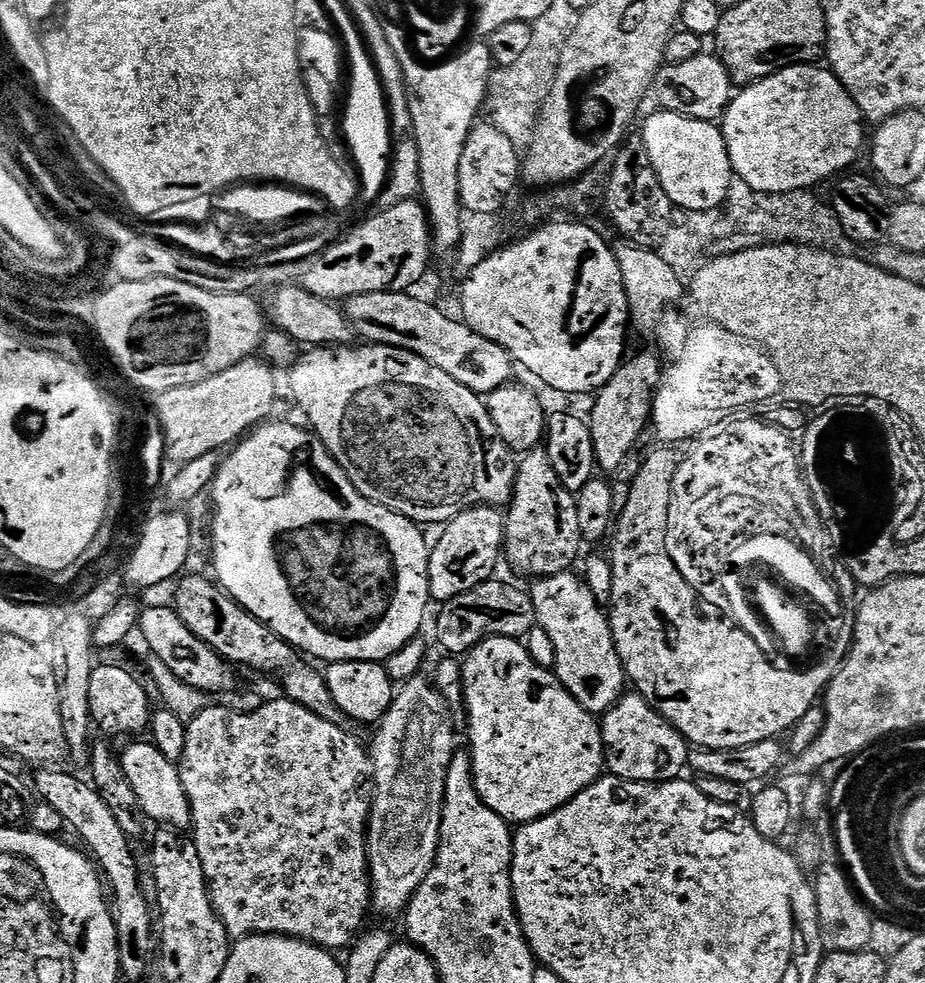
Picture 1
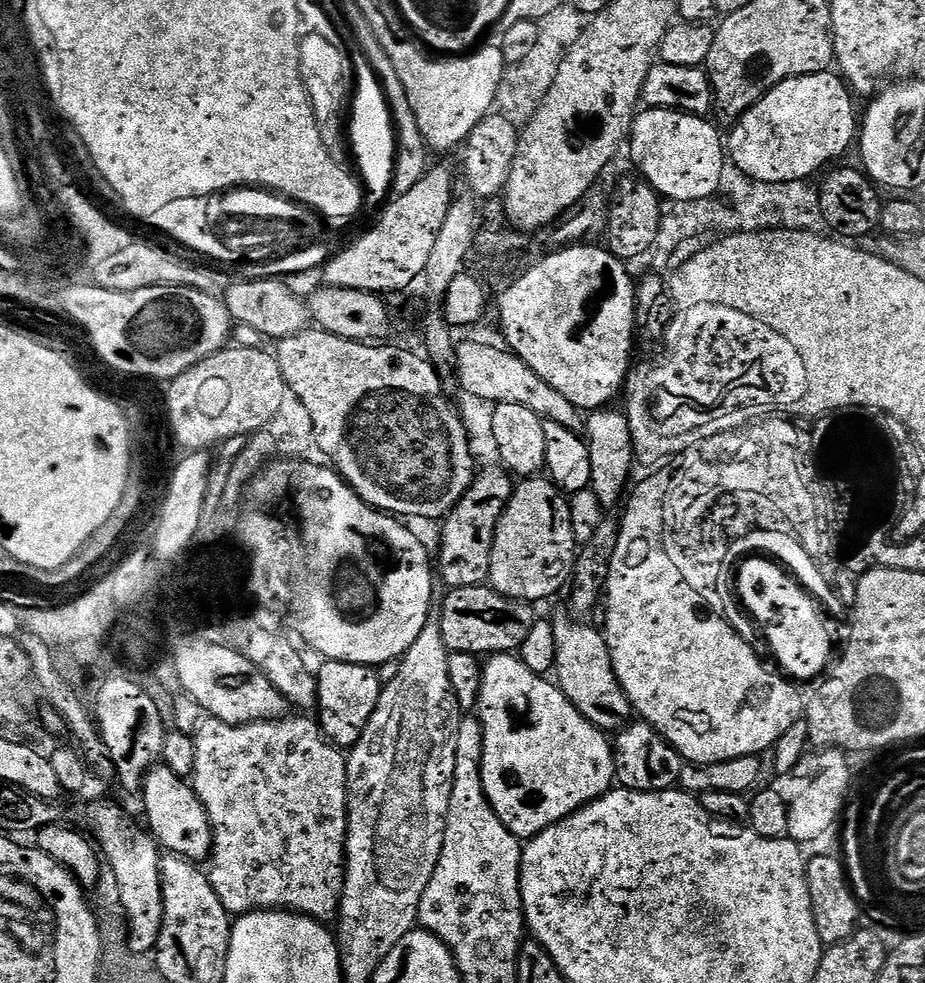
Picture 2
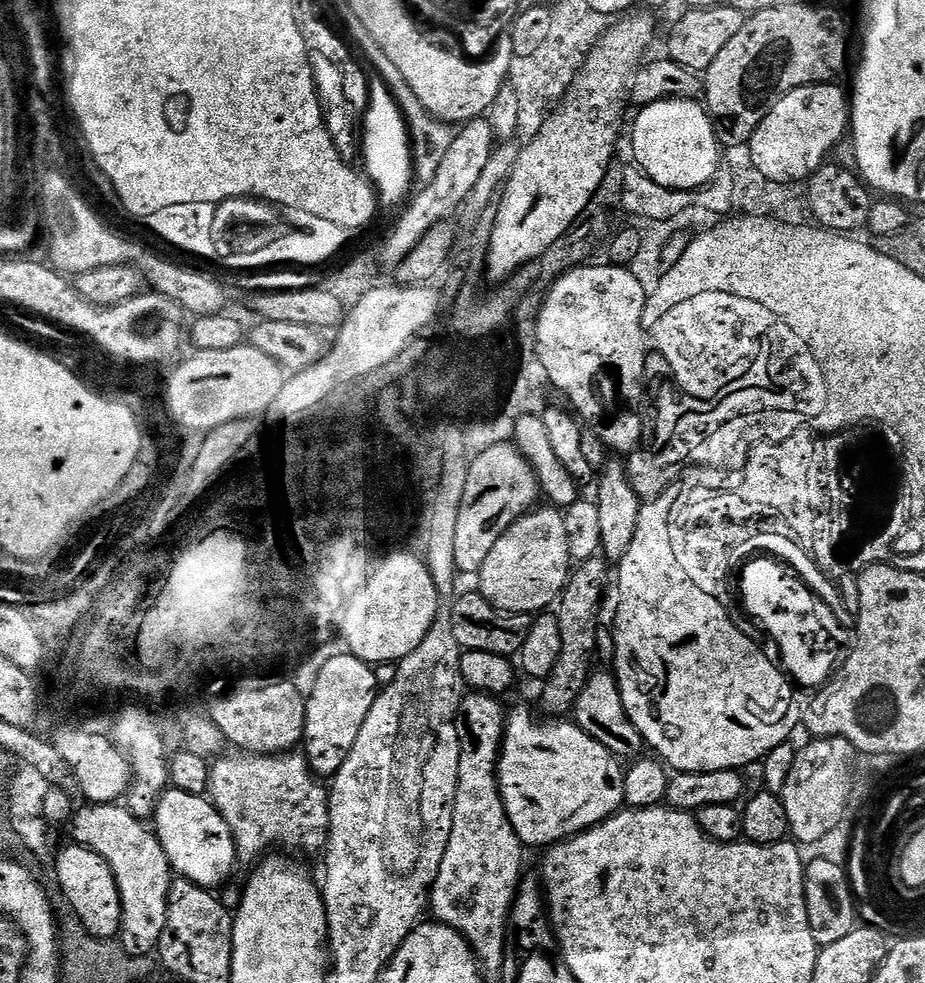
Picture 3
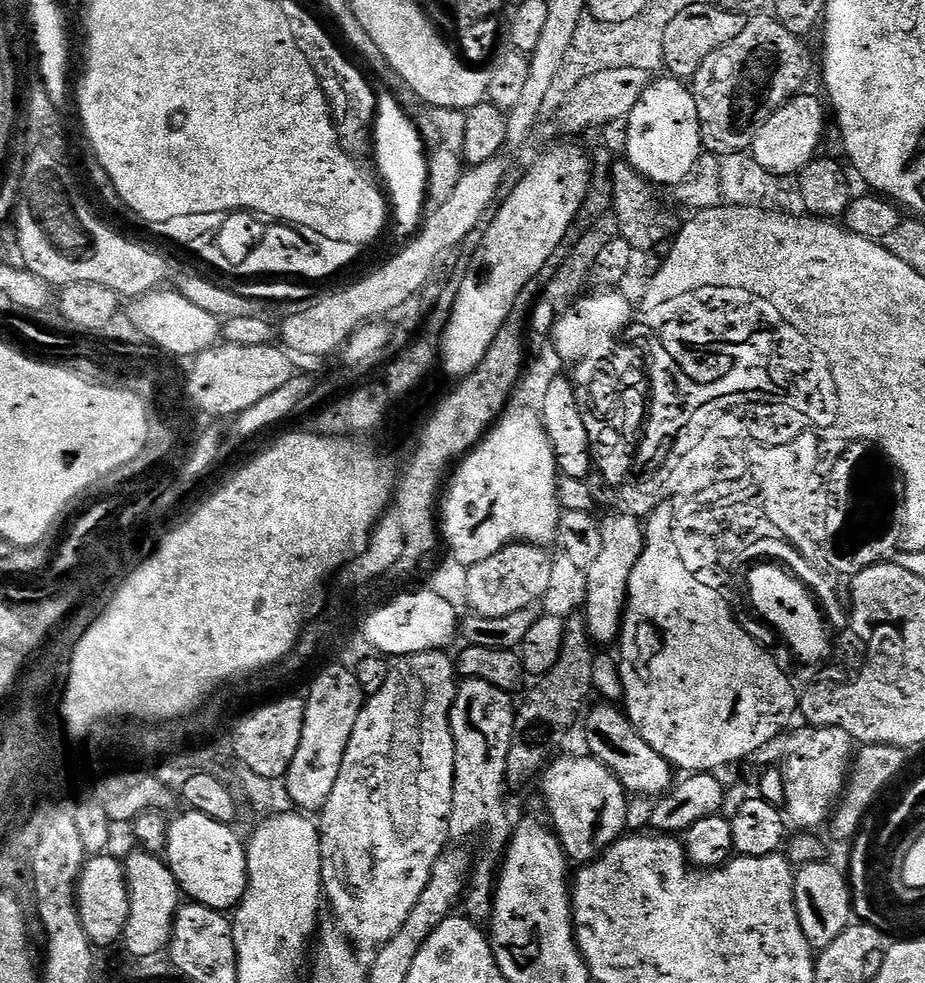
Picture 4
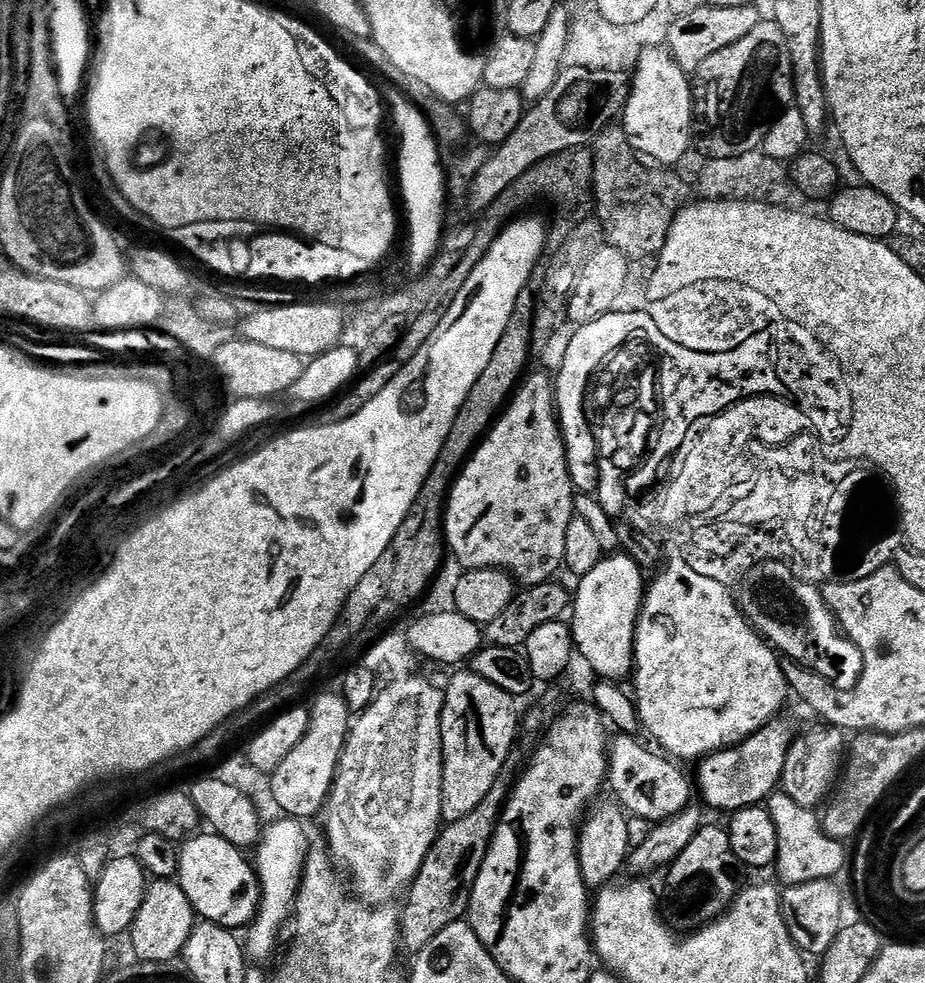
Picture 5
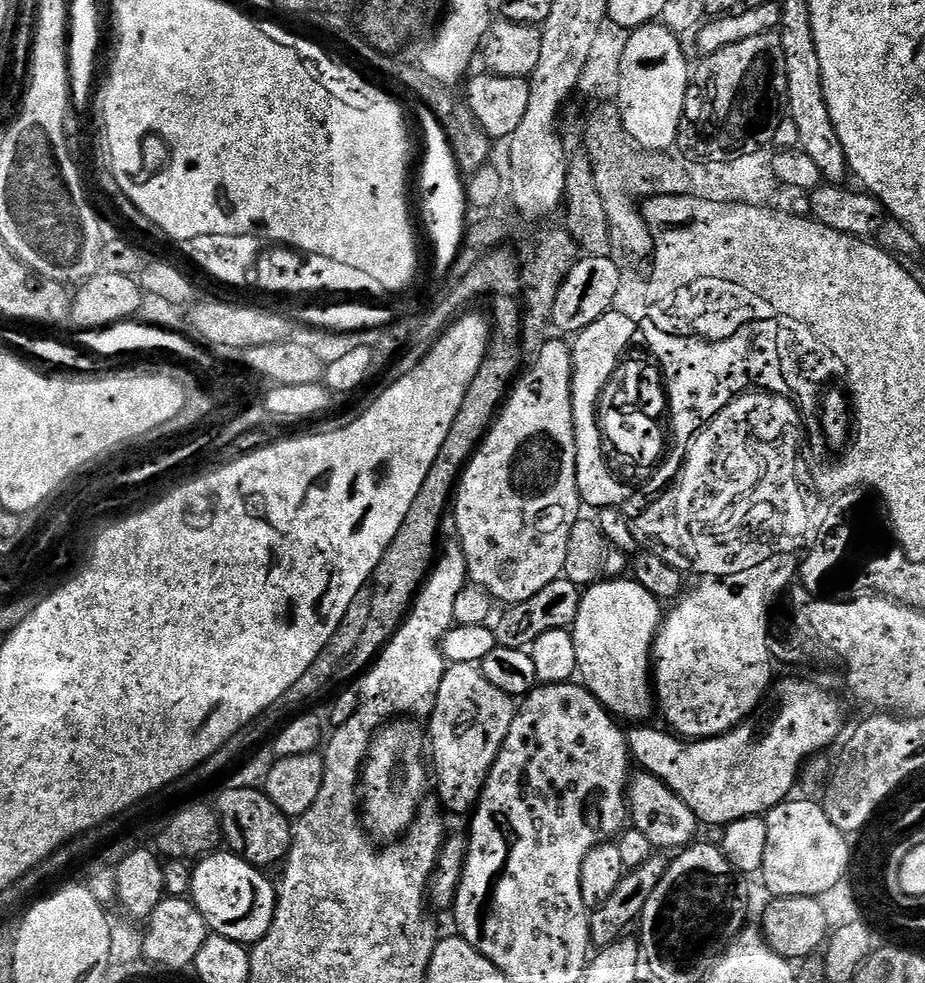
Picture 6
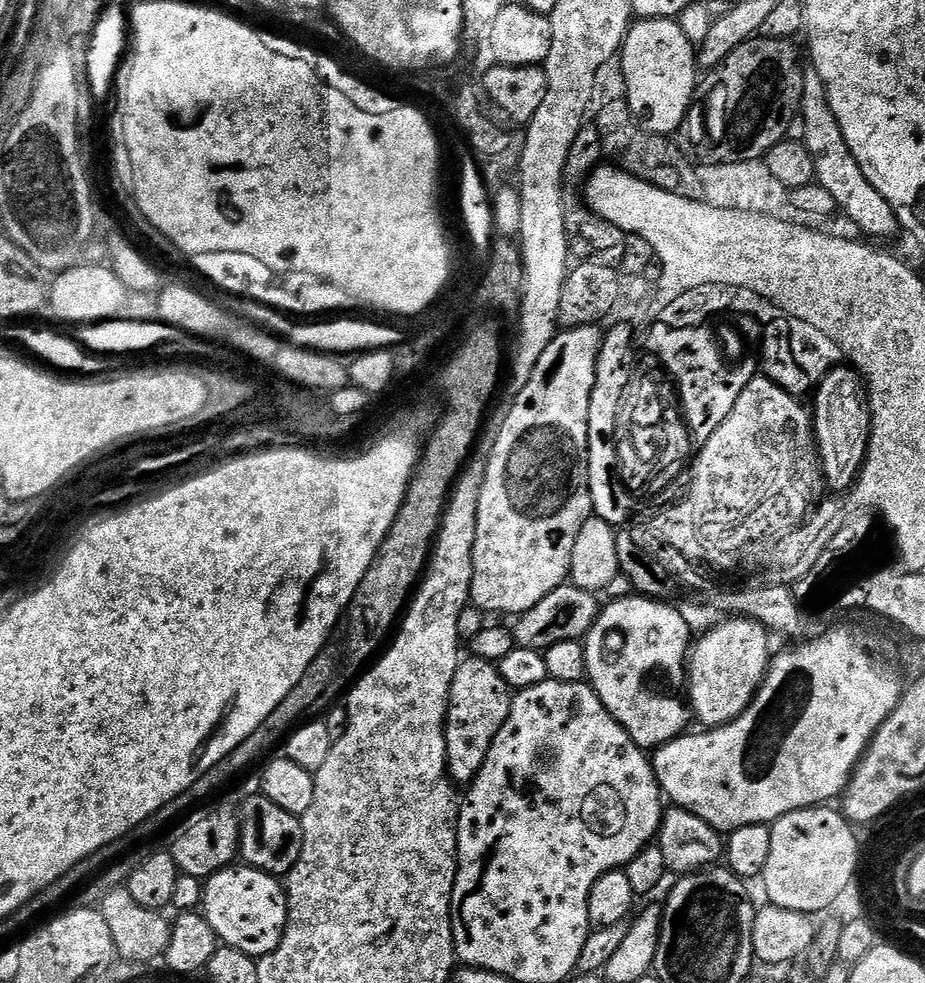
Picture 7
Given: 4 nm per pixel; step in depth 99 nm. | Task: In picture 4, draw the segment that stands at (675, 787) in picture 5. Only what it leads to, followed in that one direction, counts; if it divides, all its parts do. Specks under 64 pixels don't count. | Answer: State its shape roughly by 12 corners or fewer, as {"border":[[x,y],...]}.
{"border":[[619,707],[587,713],[591,755],[632,796],[659,798],[672,765]]}

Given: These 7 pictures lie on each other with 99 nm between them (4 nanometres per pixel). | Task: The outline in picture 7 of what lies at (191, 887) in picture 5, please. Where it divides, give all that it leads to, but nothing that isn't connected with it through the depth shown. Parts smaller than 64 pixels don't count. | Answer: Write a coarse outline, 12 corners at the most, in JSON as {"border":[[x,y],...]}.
{"border":[[256,868],[203,885],[217,941],[259,958],[282,942],[288,893]]}

